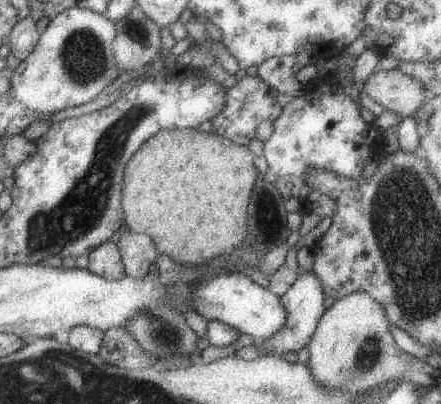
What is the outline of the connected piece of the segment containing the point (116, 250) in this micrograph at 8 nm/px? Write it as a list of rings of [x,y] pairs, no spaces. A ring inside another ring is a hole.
[[[116,242],[104,244],[90,258],[89,270],[92,270],[99,276],[113,280],[123,280],[128,276],[122,250]]]

